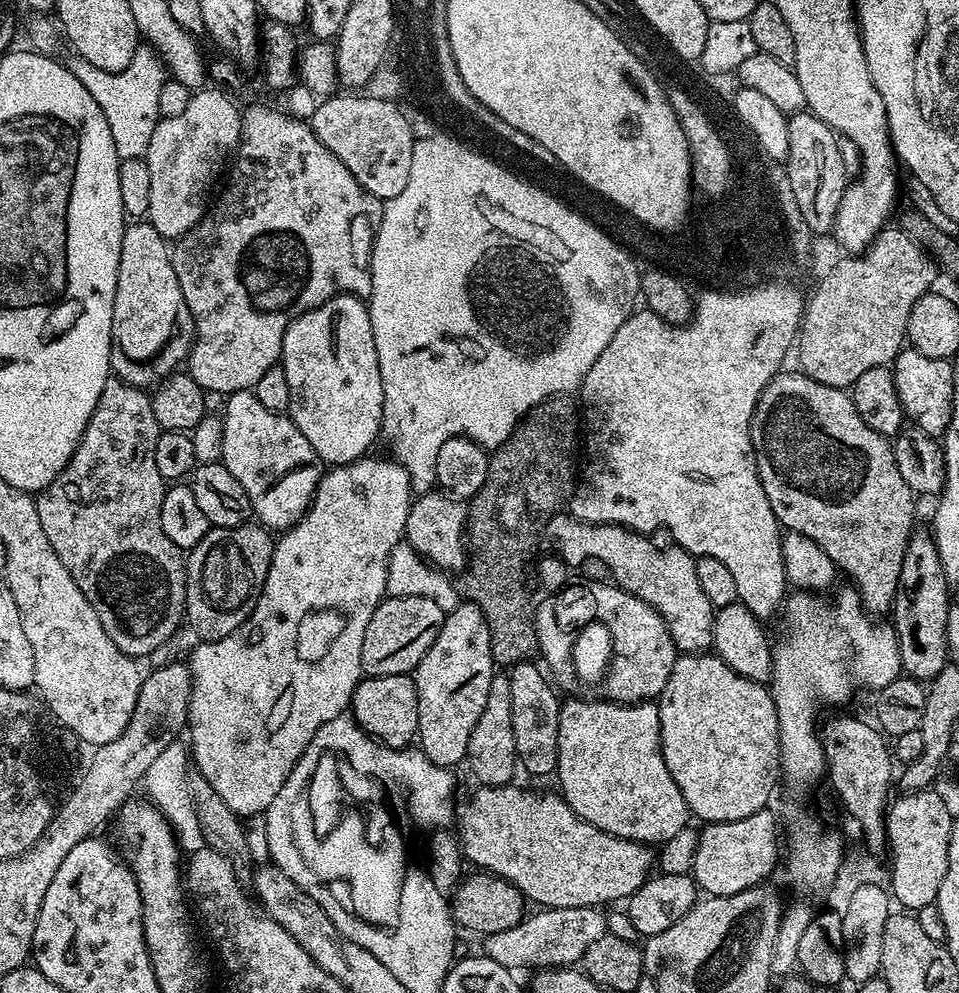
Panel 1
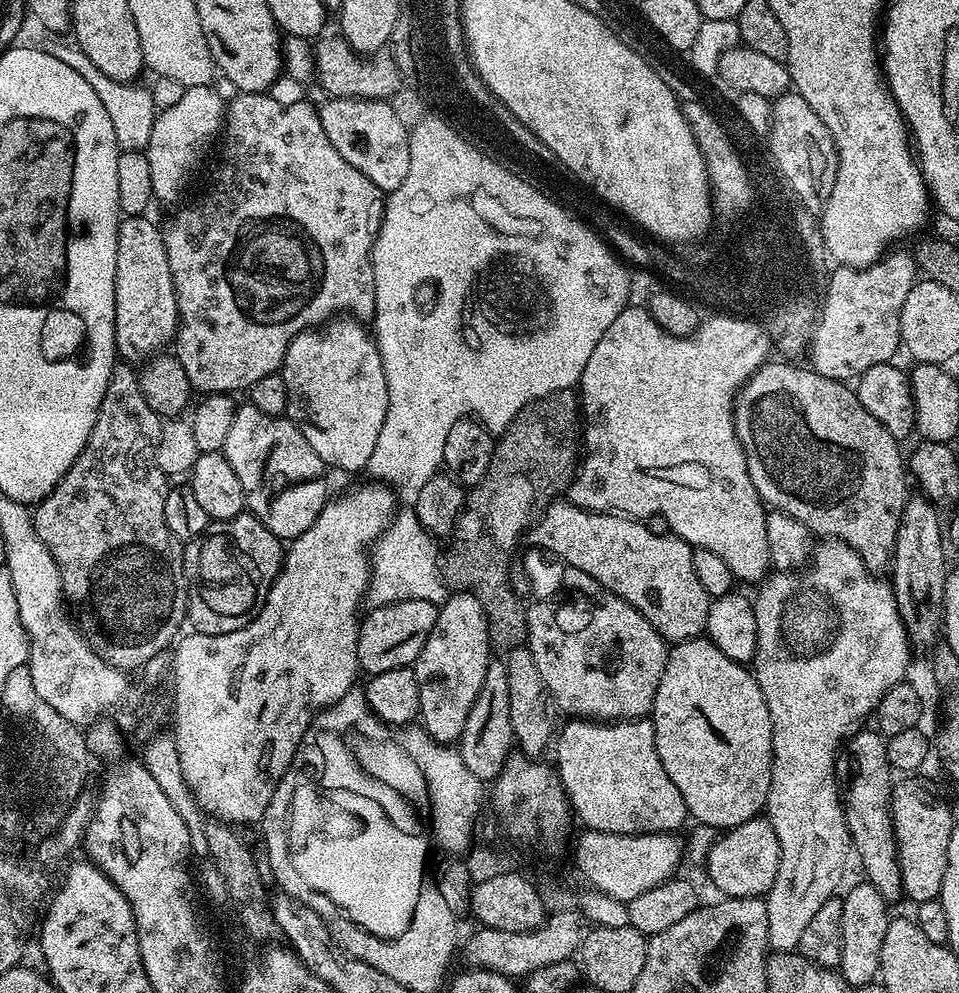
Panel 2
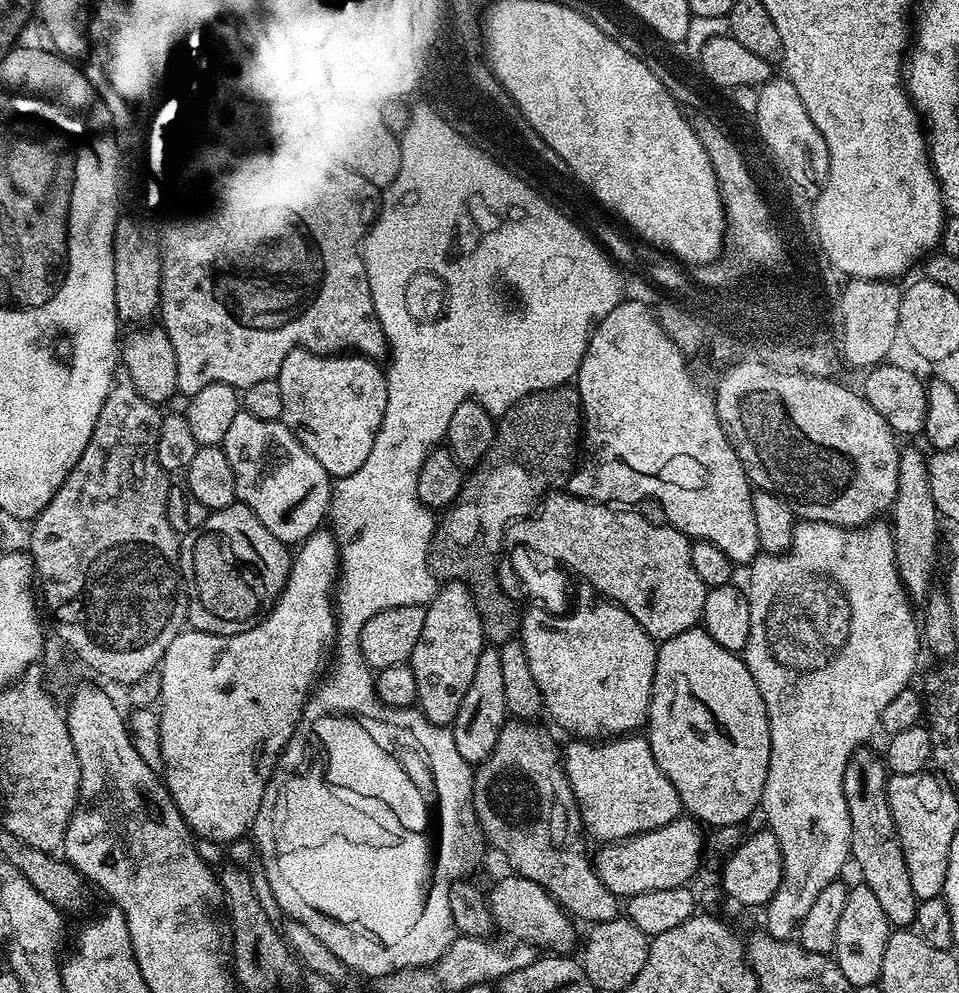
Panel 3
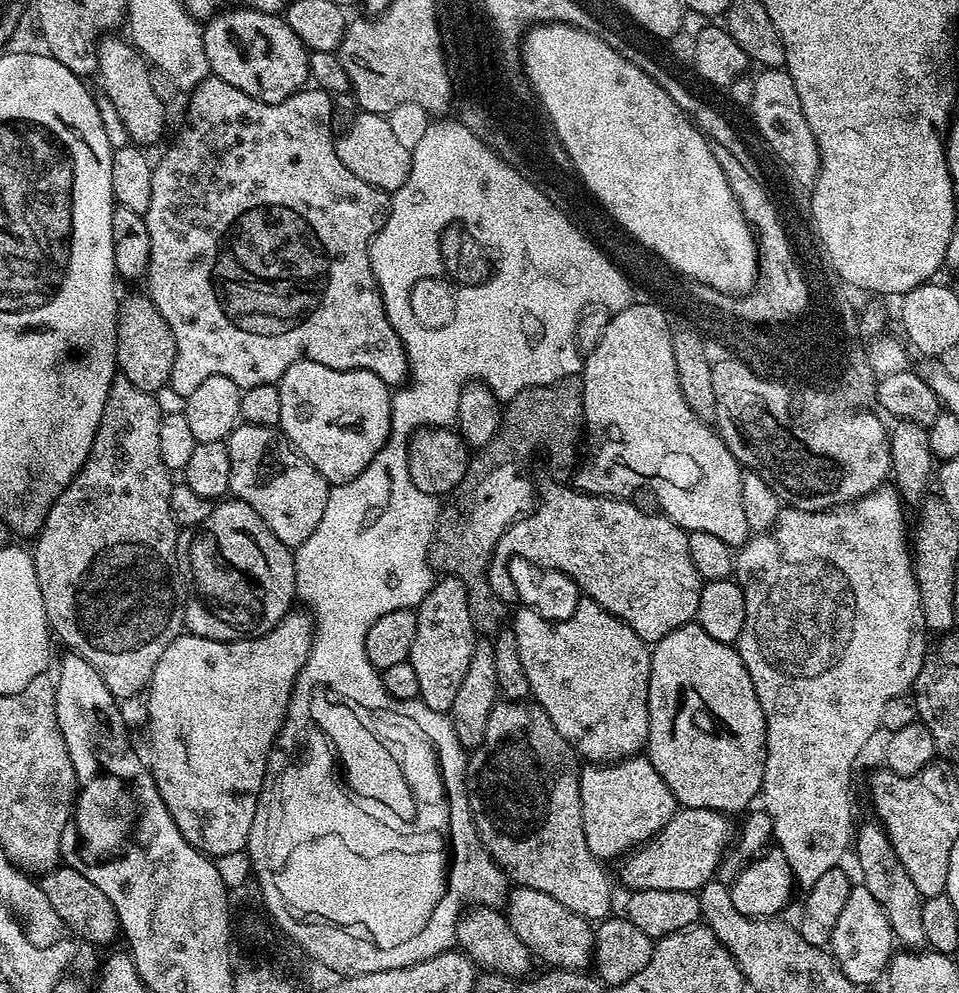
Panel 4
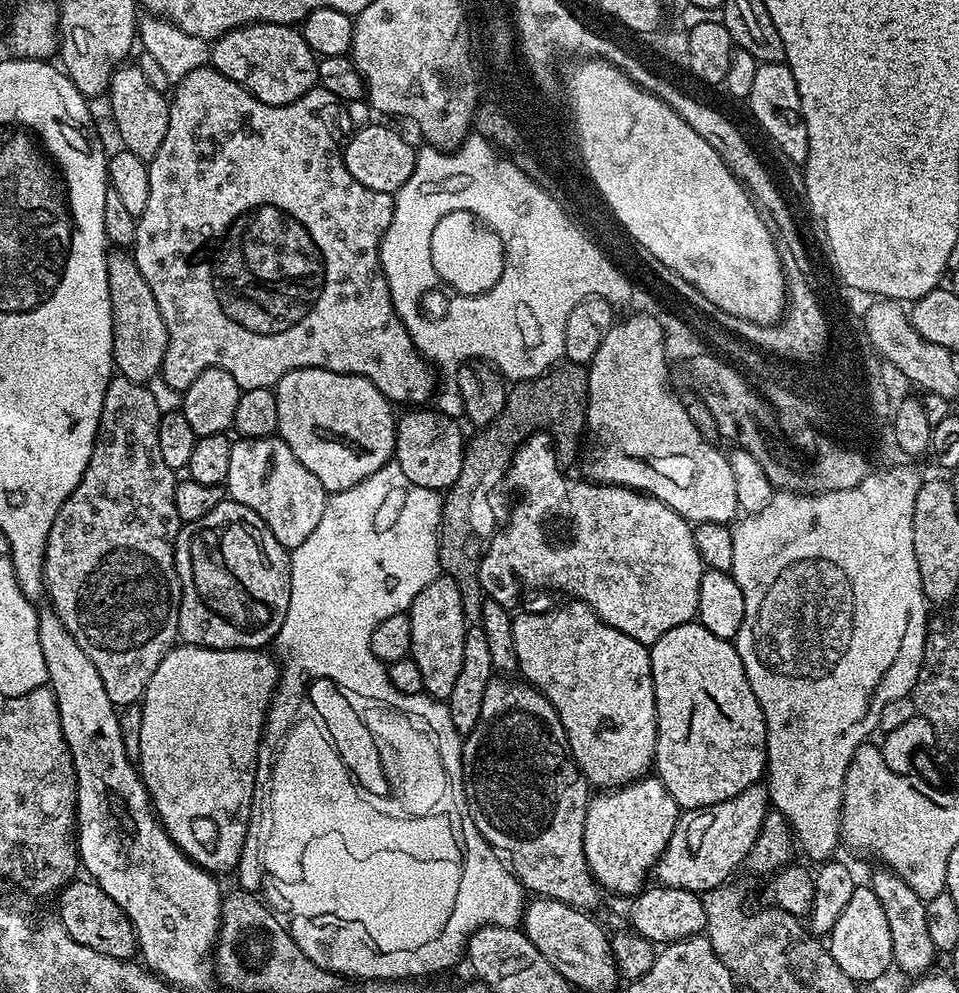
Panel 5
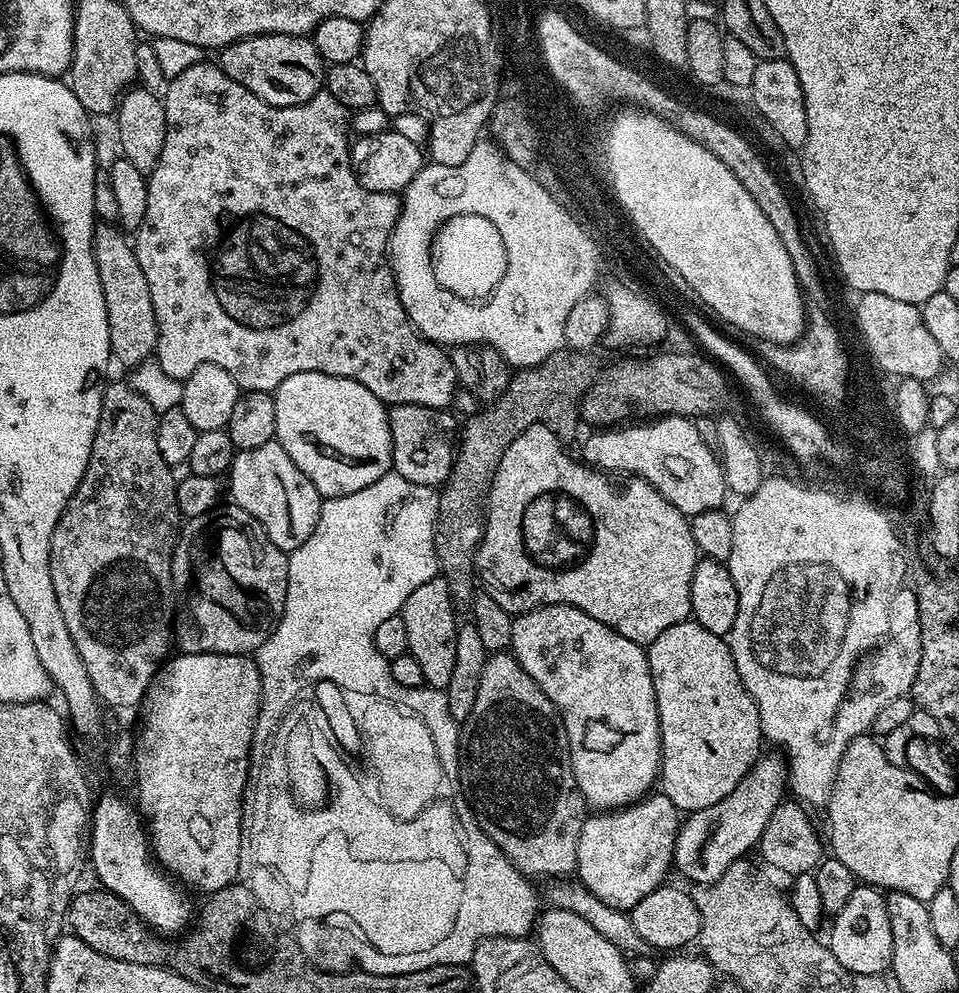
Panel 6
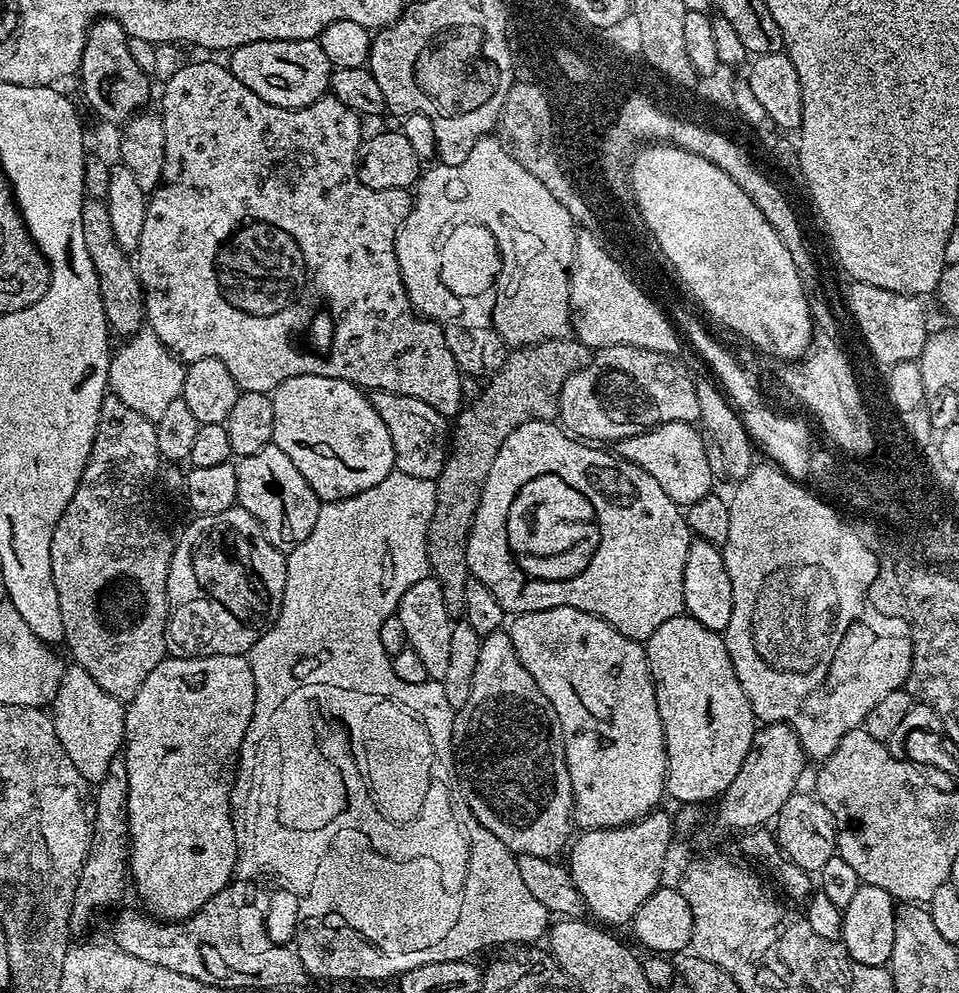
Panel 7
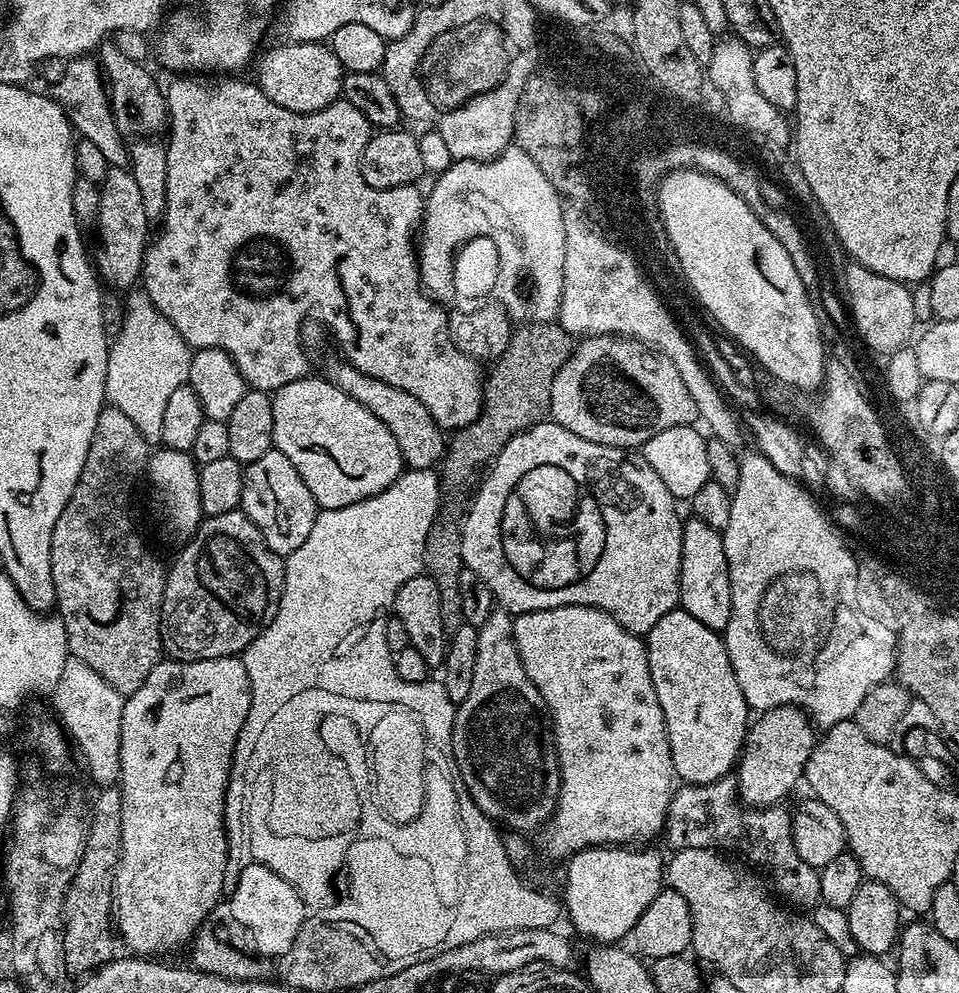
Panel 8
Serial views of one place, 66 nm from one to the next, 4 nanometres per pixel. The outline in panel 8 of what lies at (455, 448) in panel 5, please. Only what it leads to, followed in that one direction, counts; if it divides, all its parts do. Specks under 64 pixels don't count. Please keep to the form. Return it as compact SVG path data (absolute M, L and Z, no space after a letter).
M337 358L329 366L326 378L334 386L338 386L338 390L350 394L354 402L362 402L362 406L366 406L366 410L370 410L370 414L374 414L374 418L378 418L378 422L382 422L382 426L386 426L390 434L394 434L398 450L409 469L435 469L441 463L446 452L445 433L434 422L430 410L426 410L426 406L422 406L422 402L418 402L414 394L406 394L406 390L398 390L398 386L390 386L390 382L370 378L370 374L362 374L362 370L343 358Z

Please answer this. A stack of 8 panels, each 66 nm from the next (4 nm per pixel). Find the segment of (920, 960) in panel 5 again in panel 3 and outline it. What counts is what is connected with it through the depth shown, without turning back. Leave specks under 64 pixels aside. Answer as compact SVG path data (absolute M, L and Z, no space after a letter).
M865 746L846 762L846 774L842 778L842 790L846 794L846 810L850 810L851 859L860 867L859 879L878 898L889 925L904 930L915 925L917 898L910 883L910 870L906 870L906 858L902 854L900 839L894 826L894 818L888 805L888 777L883 759Z

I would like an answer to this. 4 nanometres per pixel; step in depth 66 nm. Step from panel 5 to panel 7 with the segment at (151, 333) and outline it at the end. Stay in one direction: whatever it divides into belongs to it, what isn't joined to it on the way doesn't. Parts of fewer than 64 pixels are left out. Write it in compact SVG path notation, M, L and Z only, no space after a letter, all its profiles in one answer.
M85 197L82 206L82 238L85 239L87 253L99 276L99 294L109 329L115 335L122 334L121 337L124 338L135 335L141 331L146 320L144 290L133 259L118 246L117 239L114 238L108 206L103 200Z

